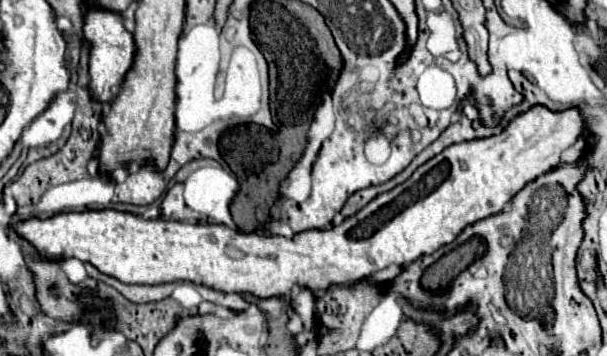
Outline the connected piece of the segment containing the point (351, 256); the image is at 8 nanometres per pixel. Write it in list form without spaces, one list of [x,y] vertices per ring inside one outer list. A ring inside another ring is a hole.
[[[536,104],[532,106],[530,110],[518,114],[516,118],[512,118],[508,122],[508,126],[498,134],[498,136],[490,136],[490,138],[478,138],[478,140],[472,140],[472,142],[460,142],[456,146],[448,146],[448,150],[442,150],[440,154],[436,154],[436,158],[428,160],[426,164],[422,164],[404,184],[392,188],[390,192],[384,192],[380,196],[376,196],[370,204],[366,204],[360,212],[356,212],[354,216],[346,218],[342,224],[338,226],[332,226],[328,230],[304,230],[304,232],[298,232],[294,234],[292,238],[284,238],[284,236],[268,236],[268,234],[258,234],[258,232],[250,232],[250,234],[244,234],[240,230],[232,230],[228,226],[220,226],[220,224],[184,224],[184,222],[174,222],[174,220],[144,220],[140,216],[134,216],[134,214],[128,214],[128,212],[118,212],[118,210],[100,210],[100,212],[64,212],[64,214],[56,214],[48,220],[38,220],[38,218],[30,218],[26,222],[20,222],[16,224],[16,232],[26,238],[28,242],[32,242],[36,246],[36,250],[40,254],[52,254],[52,256],[64,256],[64,258],[78,258],[82,262],[90,262],[92,266],[96,266],[102,274],[108,274],[108,276],[114,276],[118,278],[120,282],[124,284],[164,284],[164,282],[176,282],[176,280],[188,280],[188,282],[194,282],[194,284],[202,284],[202,286],[208,286],[212,290],[218,290],[218,292],[236,292],[236,294],[242,294],[242,292],[248,292],[248,294],[254,294],[258,298],[270,298],[270,296],[290,296],[292,288],[294,286],[300,286],[300,288],[308,288],[312,292],[318,292],[318,290],[326,290],[330,286],[338,286],[338,284],[352,284],[352,282],[358,282],[358,280],[364,280],[368,278],[370,274],[378,272],[378,270],[384,270],[392,264],[396,266],[404,266],[404,264],[410,264],[410,262],[416,262],[418,258],[426,256],[426,254],[434,254],[436,250],[440,250],[442,246],[450,244],[466,226],[478,222],[478,220],[484,220],[488,216],[494,216],[498,214],[528,182],[532,182],[534,178],[538,178],[540,174],[552,170],[558,166],[560,162],[560,152],[568,150],[570,146],[574,146],[574,142],[578,140],[578,136],[582,134],[584,130],[584,120],[582,120],[582,112],[580,108],[568,108],[568,110],[562,110],[562,112],[552,112],[548,110],[546,106],[542,104]]]

